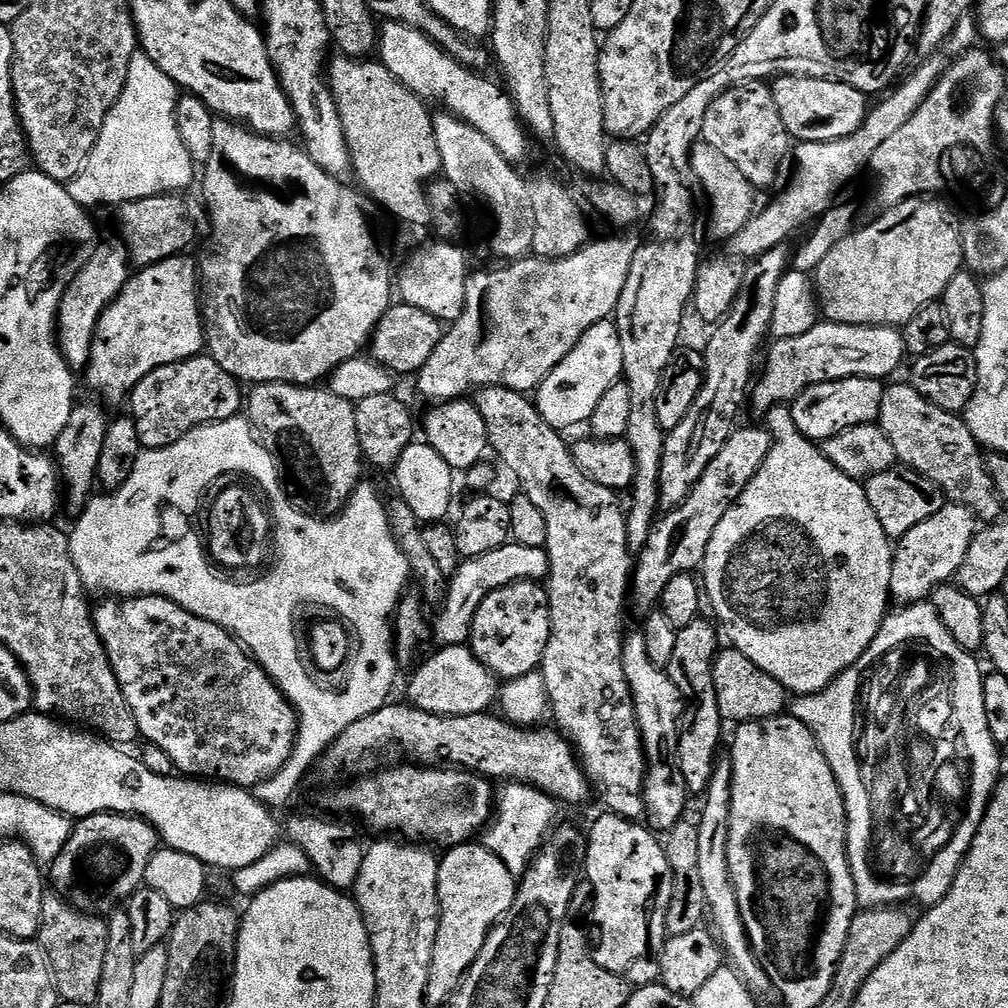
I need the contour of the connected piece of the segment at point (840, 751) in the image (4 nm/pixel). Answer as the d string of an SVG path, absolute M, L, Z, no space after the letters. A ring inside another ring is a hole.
M931 602L900 606L889 611L888 615L885 616L874 642L870 642L870 646L864 651L862 658L858 658L858 662L853 667L847 668L838 679L830 682L830 686L826 686L822 691L815 692L812 696L796 696L791 701L791 716L802 721L814 734L818 746L822 746L822 754L826 754L826 760L830 762L830 768L834 770L834 778L840 783L846 814L848 815L848 865L852 867L856 899L865 909L896 906L901 902L911 900L924 904L923 906L942 902L954 884L960 863L964 861L974 842L978 826L982 822L988 804L992 801L992 794L995 792L996 785L1002 775L1002 769L1000 769L1002 748L1001 745L994 742L994 734L990 734L990 725L986 722L986 705L982 695L986 672L985 669L980 669L980 664L976 659L977 657L973 653L962 650L962 646L958 646L958 642L954 642L954 638L950 638L946 626L942 626L942 618L938 618ZM907 636L928 636L928 640L932 640L932 644L936 644L936 648L940 648L940 652L947 652L948 656L952 656L952 664L956 664L956 708L957 716L960 716L962 742L968 741L967 753L974 768L974 779L971 781L973 791L971 817L960 828L959 835L956 836L951 847L947 847L947 851L939 857L929 876L926 876L921 884L915 888L912 896L909 892L901 889L878 884L877 874L869 870L865 864L864 853L867 847L869 826L869 797L865 795L864 784L860 782L860 770L858 770L853 739L856 724L854 697L857 694L859 678L861 677L858 669L866 667L873 659L876 659L876 656L879 656L880 652L897 645Z

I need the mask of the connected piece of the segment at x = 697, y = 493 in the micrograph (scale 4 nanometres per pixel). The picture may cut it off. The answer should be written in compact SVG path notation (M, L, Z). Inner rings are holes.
M737 427L730 434L726 446L718 450L718 458L706 466L706 474L698 478L694 490L678 507L665 511L652 525L650 538L646 538L646 546L635 557L630 577L630 596L640 608L652 610L659 605L662 590L673 578L683 572L695 573L703 565L706 546L710 546L710 538L714 538L714 530L718 530L718 522L736 504L736 499L750 486L754 474L766 462L772 449L772 433L767 427Z

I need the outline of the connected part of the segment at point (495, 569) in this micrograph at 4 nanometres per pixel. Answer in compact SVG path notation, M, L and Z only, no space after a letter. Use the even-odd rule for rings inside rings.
M515 542L498 546L498 550L490 550L490 554L461 559L458 570L448 581L448 593L442 607L437 611L441 612L436 616L436 624L434 620L437 645L440 648L467 645L472 635L474 614L491 592L523 580L547 581L548 573L548 554L544 548L522 546Z

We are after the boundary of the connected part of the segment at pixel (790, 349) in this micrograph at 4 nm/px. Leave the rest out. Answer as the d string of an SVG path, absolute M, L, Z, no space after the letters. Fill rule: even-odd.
M821 322L806 330L806 334L776 340L773 345L772 349L767 349L768 361L765 364L763 361L762 371L750 392L750 404L761 414L767 413L776 405L787 405L810 386L827 380L857 376L883 381L884 376L894 375L899 370L900 363L906 360L904 334L900 328L872 328L869 324Z

